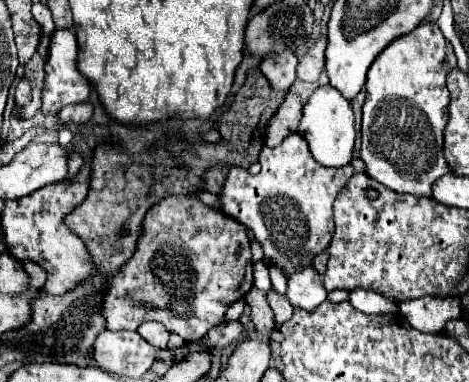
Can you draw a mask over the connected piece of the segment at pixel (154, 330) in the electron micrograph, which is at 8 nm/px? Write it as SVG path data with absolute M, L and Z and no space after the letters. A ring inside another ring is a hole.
M143 323L139 325L137 333L141 337L145 337L147 343L151 343L157 349L167 349L167 341L169 341L169 331L161 325L161 323Z

